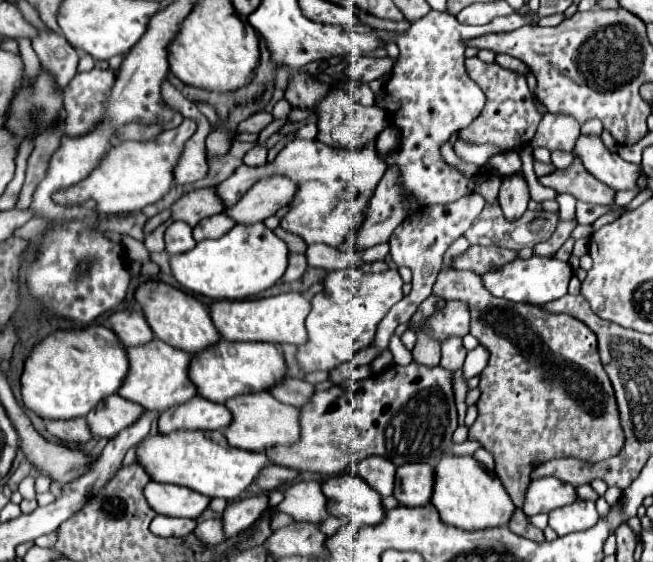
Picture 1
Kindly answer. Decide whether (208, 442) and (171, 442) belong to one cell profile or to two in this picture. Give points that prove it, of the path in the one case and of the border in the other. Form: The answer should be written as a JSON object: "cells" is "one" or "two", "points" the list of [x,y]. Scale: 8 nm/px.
{"cells":"one","points":[[190,435]]}

